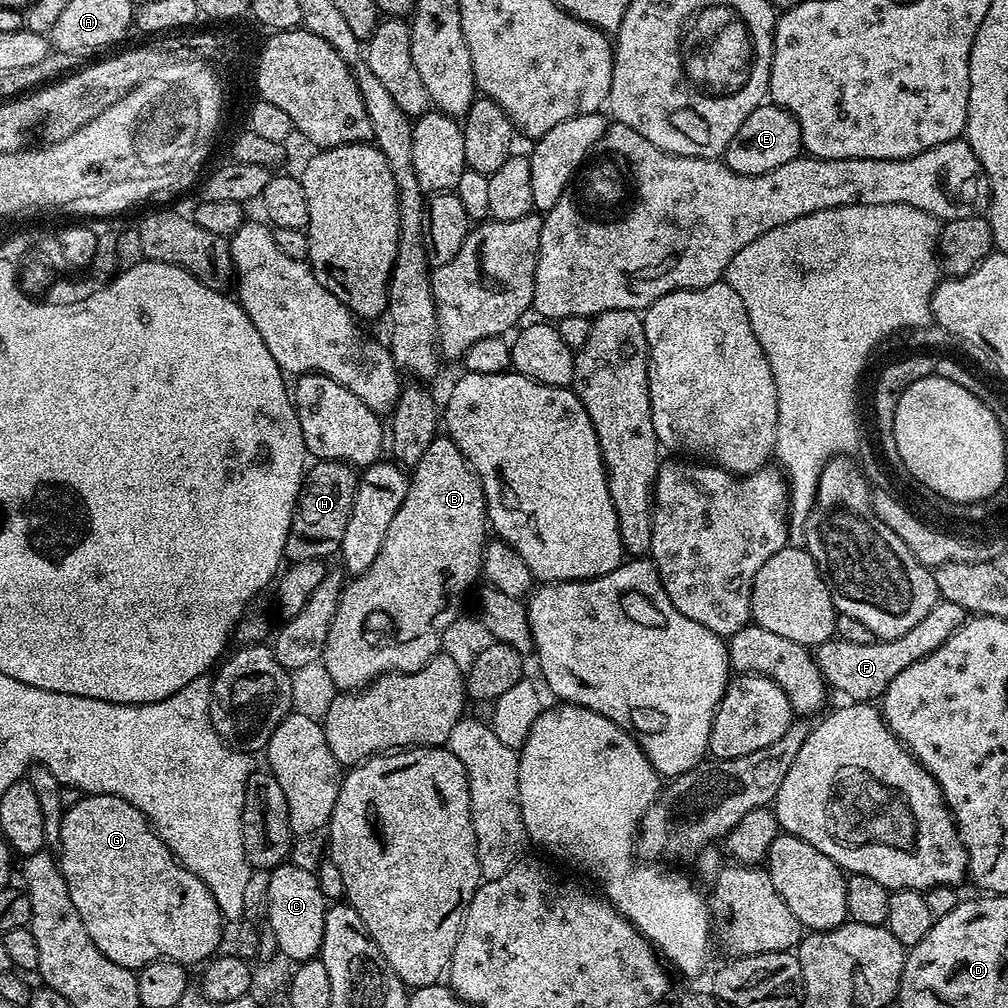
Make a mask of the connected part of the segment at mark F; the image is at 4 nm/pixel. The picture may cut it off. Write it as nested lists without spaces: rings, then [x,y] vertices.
[[[937,599],[936,605],[922,618],[922,622],[910,626],[902,638],[893,640],[873,639],[870,644],[858,644],[856,642],[846,642],[839,638],[833,638],[826,643],[819,645],[815,649],[814,659],[820,668],[820,676],[824,679],[825,685],[842,695],[848,696],[852,702],[872,702],[883,697],[885,690],[890,686],[890,682],[906,666],[921,660],[926,654],[938,650],[956,633],[957,628],[965,623],[966,613],[962,606],[954,606],[954,602]]]

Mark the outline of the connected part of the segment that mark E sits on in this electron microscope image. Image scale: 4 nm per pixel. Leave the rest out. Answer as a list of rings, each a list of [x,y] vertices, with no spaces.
[[[765,102],[759,104],[738,126],[738,134],[730,138],[722,157],[730,170],[743,176],[757,176],[766,174],[770,170],[778,170],[778,166],[786,166],[786,162],[796,159],[801,155],[800,127],[798,122],[784,108],[777,104]]]

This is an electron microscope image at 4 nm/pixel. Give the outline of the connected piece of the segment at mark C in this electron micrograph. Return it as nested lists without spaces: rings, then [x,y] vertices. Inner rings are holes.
[[[285,862],[271,869],[267,876],[268,920],[266,924],[277,939],[279,951],[292,962],[317,959],[320,955],[322,934],[330,904],[322,894],[320,884],[316,880],[316,873]]]

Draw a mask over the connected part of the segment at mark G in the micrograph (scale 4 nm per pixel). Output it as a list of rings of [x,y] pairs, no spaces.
[[[85,794],[82,802],[78,802],[78,806],[67,808],[62,818],[62,830],[60,831],[60,843],[58,845],[58,863],[60,872],[66,878],[70,898],[74,901],[74,910],[78,910],[78,918],[82,918],[82,926],[86,926],[86,934],[90,934],[90,938],[94,938],[94,946],[98,946],[98,950],[102,950],[102,954],[106,954],[106,958],[110,958],[110,962],[118,962],[118,966],[133,970],[138,970],[155,960],[176,960],[185,966],[193,966],[192,964],[200,966],[209,958],[217,955],[222,931],[222,919],[220,920],[222,909],[218,906],[218,902],[214,902],[214,894],[210,894],[207,886],[172,855],[171,850],[156,835],[146,817],[134,806],[130,806],[130,802],[126,802],[117,796]]]

